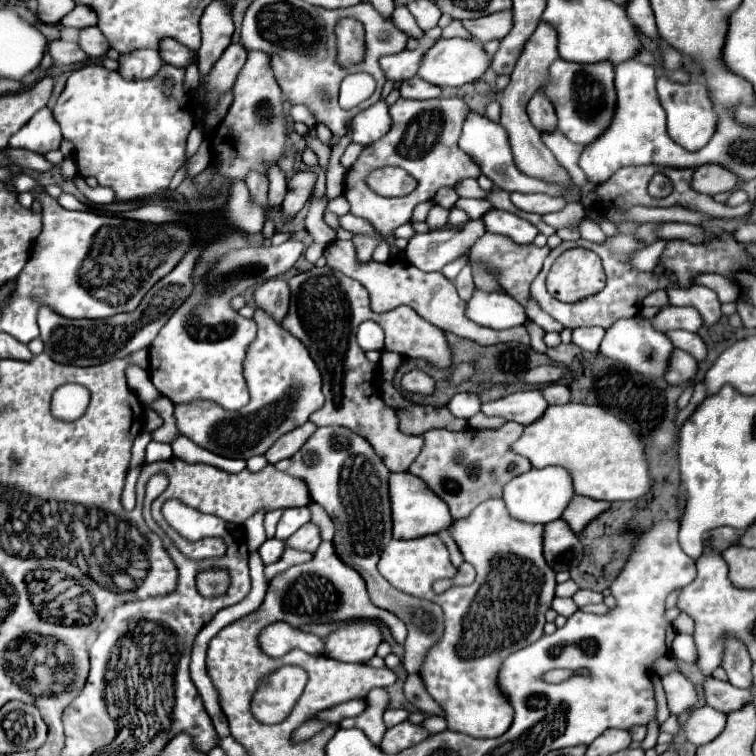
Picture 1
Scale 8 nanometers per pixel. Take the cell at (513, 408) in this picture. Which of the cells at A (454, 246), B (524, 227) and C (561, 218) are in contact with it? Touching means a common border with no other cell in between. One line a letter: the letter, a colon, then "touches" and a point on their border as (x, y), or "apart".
A: apart
B: apart
C: apart

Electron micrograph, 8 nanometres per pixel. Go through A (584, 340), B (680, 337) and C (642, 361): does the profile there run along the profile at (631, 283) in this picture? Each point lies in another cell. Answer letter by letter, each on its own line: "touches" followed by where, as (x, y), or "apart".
A: touches (589, 326)
B: apart
C: touches (621, 319)

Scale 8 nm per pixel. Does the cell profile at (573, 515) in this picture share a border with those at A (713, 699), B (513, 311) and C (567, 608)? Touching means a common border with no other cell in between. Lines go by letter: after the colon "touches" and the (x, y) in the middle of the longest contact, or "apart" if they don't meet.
A: apart
B: apart
C: apart

